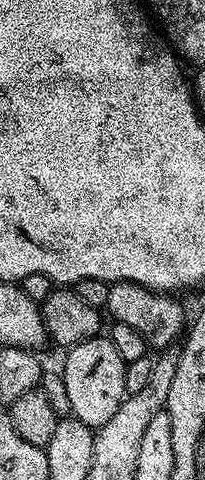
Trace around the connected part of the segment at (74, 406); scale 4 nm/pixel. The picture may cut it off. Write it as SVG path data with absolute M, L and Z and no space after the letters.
M96 337L81 341L66 352L67 360L63 363L63 391L67 394L67 403L71 406L70 414L84 425L98 429L117 413L127 395L125 373L127 364L121 353L113 349L110 338Z

